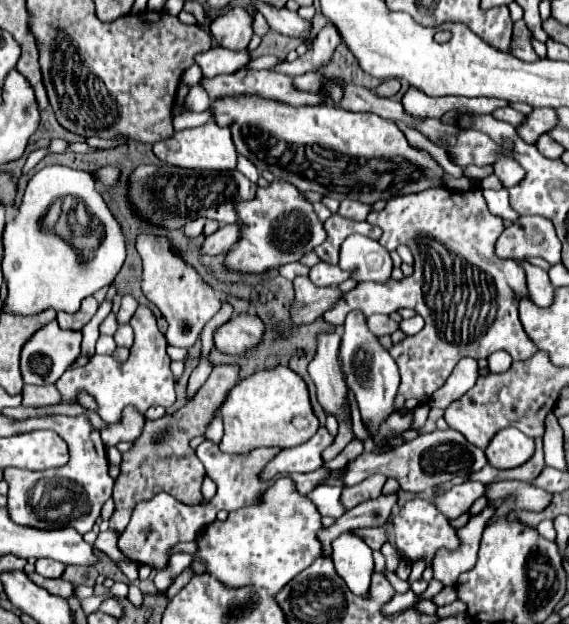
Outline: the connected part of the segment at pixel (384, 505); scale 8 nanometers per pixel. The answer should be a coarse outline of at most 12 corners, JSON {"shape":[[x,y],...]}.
{"shape":[[398,493],[368,499],[320,531],[324,555],[340,533],[382,527],[398,507]]}

